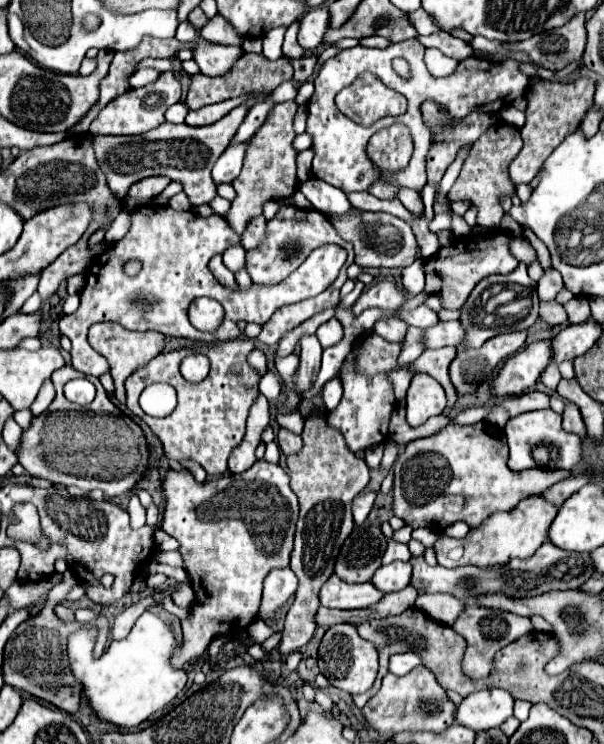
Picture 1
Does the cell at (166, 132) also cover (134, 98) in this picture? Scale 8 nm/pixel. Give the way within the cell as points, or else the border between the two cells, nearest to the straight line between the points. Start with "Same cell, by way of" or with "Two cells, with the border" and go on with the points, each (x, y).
Two cells, with the border (89, 134), (135, 136), (147, 133), (147, 131), (155, 130), (157, 127), (159, 127), (159, 125), (161, 125), (161, 123), (164, 123), (166, 120)

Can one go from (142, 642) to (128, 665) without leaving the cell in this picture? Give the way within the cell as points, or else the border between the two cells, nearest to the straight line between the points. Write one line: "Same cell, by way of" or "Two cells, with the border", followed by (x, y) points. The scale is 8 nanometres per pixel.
Same cell, by way of (132, 654)

